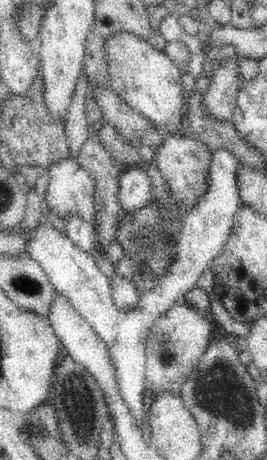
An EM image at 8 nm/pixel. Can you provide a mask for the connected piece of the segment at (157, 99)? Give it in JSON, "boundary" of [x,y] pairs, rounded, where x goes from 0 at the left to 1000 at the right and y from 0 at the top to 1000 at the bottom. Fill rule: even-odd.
{"boundary":[[[479,67],[401,78],[393,113],[401,124],[390,146],[408,174],[404,189],[457,211],[491,237],[603,276],[618,300],[663,293],[659,276],[674,272],[674,241],[689,228],[670,141],[629,126],[622,111],[592,111],[577,89],[554,91]]]}

